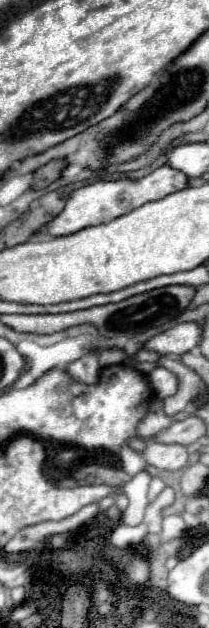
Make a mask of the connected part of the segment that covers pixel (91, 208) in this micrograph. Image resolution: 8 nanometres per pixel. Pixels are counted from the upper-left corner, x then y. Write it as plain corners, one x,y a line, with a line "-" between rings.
159,167
155,169
153,173
141,177
141,179
127,179
127,177
121,177
121,179
115,179
115,181
95,181
95,183
89,183
89,185
83,185
75,191
69,193
67,201
65,201
65,207
63,211
53,217
51,221
47,221
45,225
39,227
37,235
53,235
53,237
59,237
59,235
73,235
85,227
93,227
93,225
101,225
101,223
107,223
115,217
121,217
137,207
141,207
143,203
147,201
157,201
157,199
163,199
175,191
181,191
189,187
187,183
187,175
177,171
177,169
171,169
171,167

